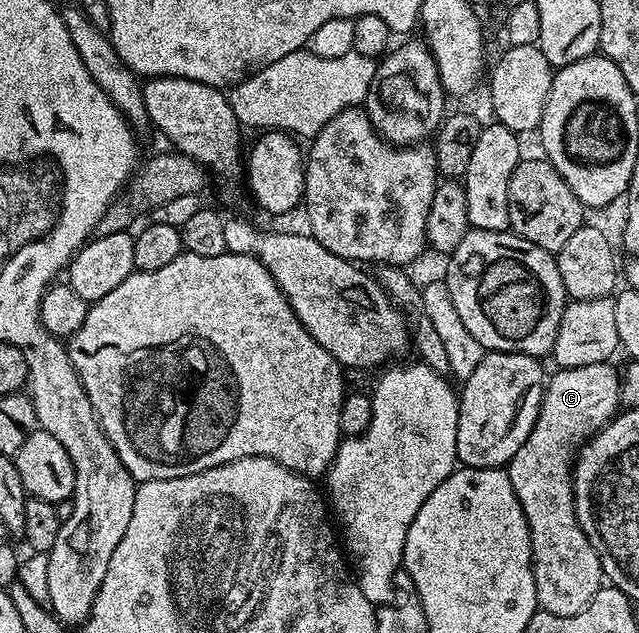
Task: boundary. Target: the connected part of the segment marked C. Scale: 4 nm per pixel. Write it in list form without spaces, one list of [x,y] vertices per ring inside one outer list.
[[[608,362],[554,370],[554,375],[552,372],[545,384],[545,395],[541,399],[541,408],[531,433],[527,441],[519,445],[519,453],[515,453],[515,457],[511,457],[511,461],[507,464],[509,480],[515,489],[515,497],[519,497],[519,505],[523,505],[523,513],[527,517],[527,525],[531,533],[531,553],[533,554],[538,608],[547,613],[555,613],[559,617],[571,617],[579,613],[603,586],[599,553],[595,553],[591,541],[587,541],[575,513],[573,468],[581,448],[614,415],[618,414],[622,406],[621,371],[613,366],[612,362]]]

